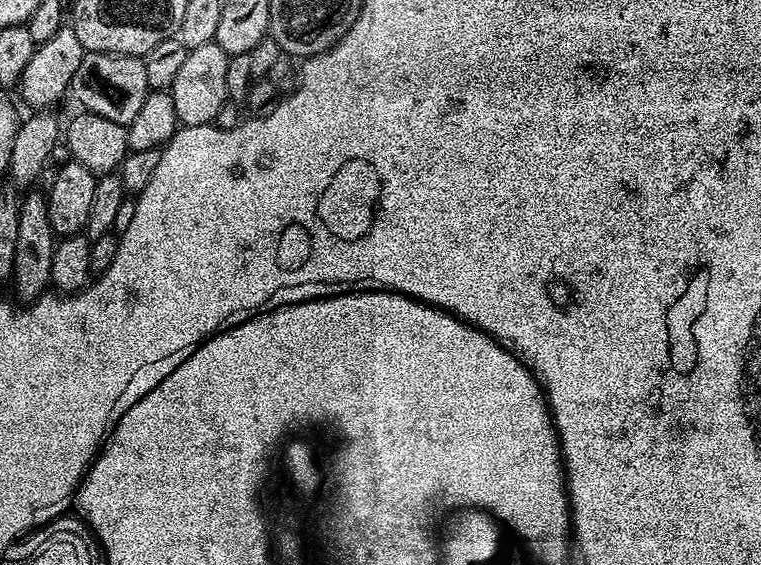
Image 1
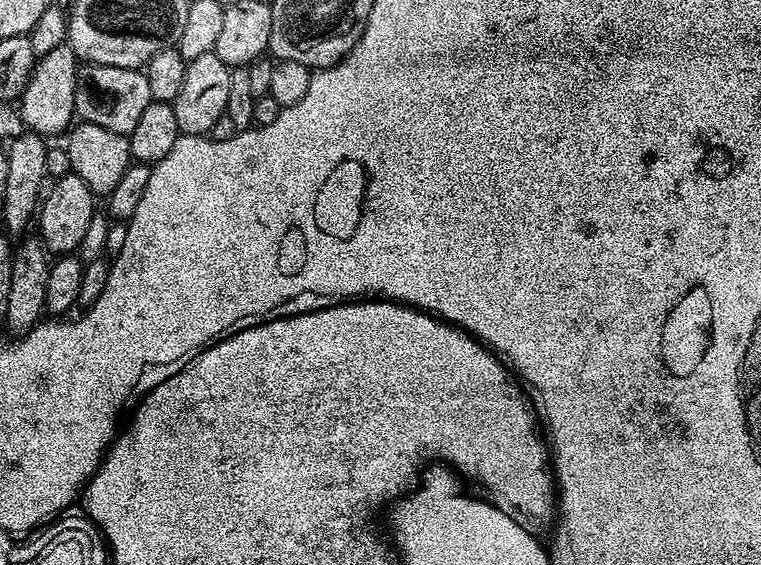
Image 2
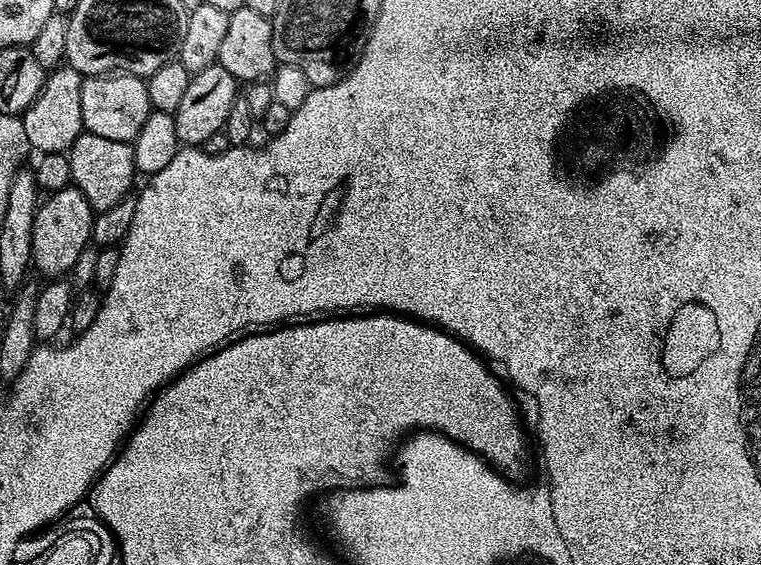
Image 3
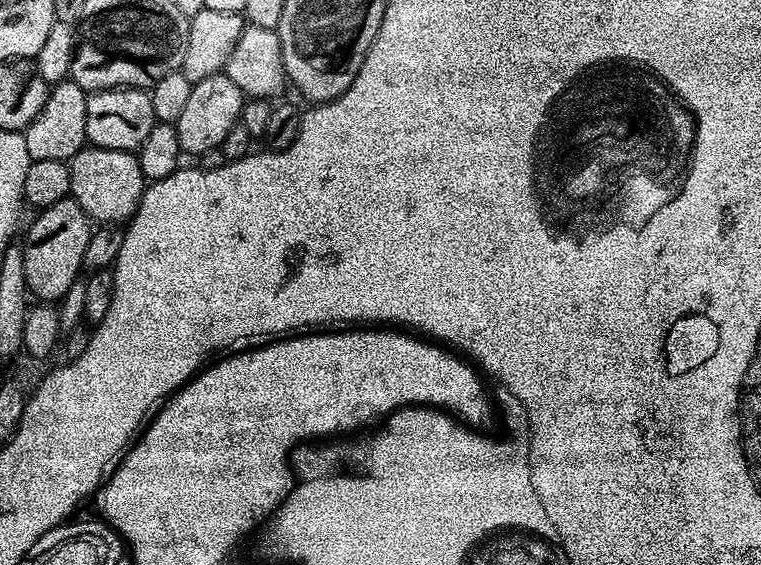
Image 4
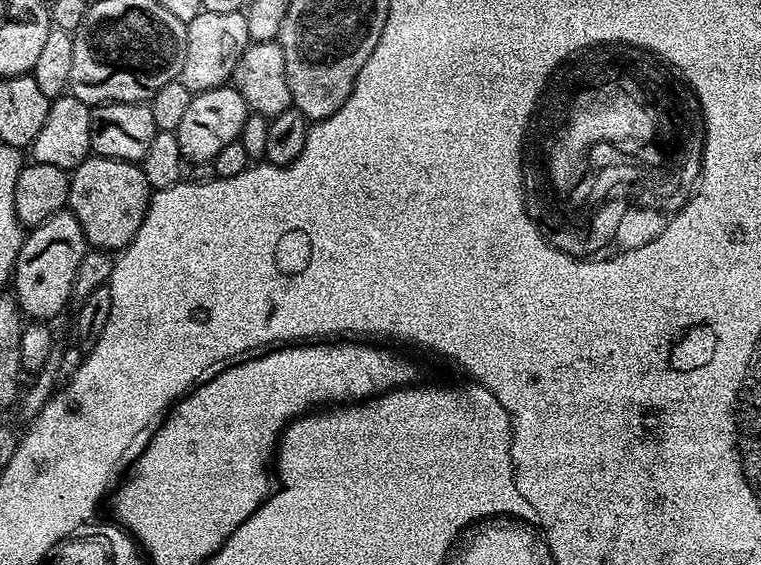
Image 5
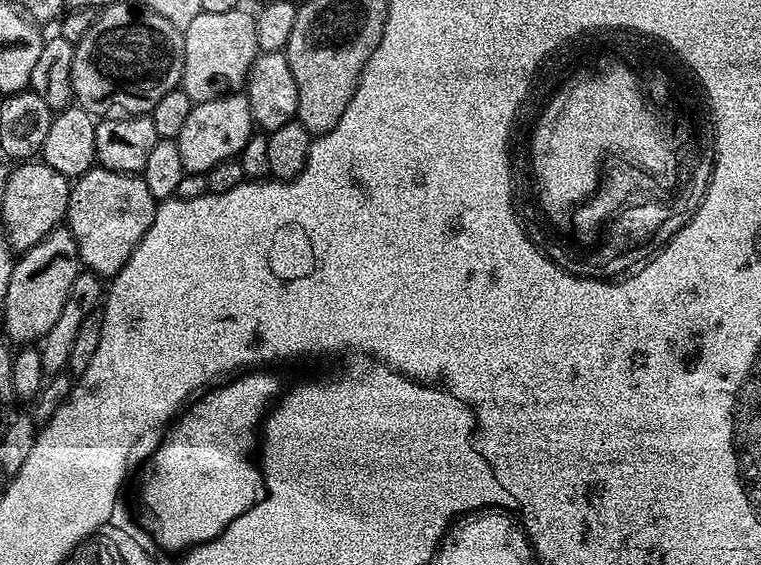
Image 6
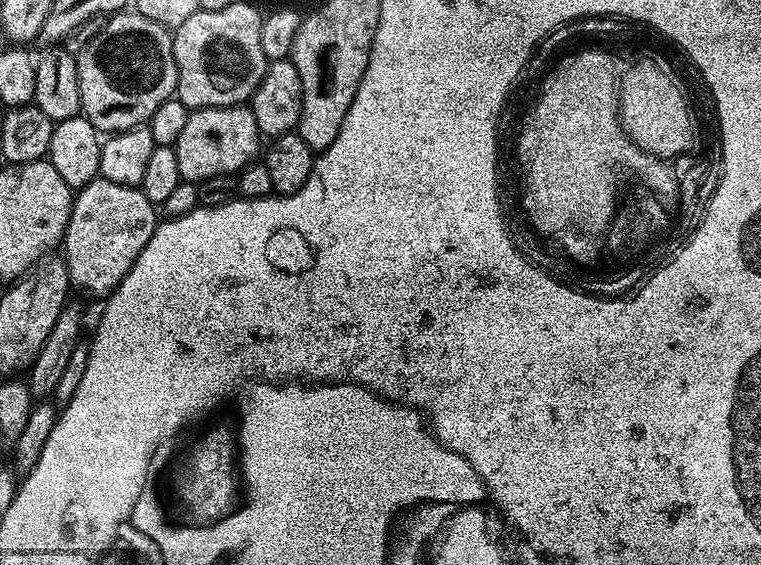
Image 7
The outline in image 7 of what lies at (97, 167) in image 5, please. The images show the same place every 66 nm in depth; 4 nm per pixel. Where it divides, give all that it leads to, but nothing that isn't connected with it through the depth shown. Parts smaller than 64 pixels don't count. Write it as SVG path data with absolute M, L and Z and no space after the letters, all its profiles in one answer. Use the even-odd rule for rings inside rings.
M97 178L85 188L79 189L72 202L70 222L66 226L62 241L62 249L64 248L62 259L64 265L68 267L69 285L73 289L81 288L92 296L100 296L99 298L111 296L112 291L122 282L122 278L126 278L130 266L134 266L138 254L142 254L146 242L150 242L158 223L156 212L158 212L157 205L152 204L150 198L146 198L146 194L139 186L126 186Z

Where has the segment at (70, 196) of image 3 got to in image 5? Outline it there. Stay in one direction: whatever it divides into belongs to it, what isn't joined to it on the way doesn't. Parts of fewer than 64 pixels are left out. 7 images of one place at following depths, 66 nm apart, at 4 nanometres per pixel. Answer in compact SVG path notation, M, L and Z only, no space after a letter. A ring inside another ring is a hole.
M67 210L56 212L25 235L14 269L14 295L25 317L36 322L52 322L67 306L68 300L73 299L72 287L85 251L82 226L73 212Z

